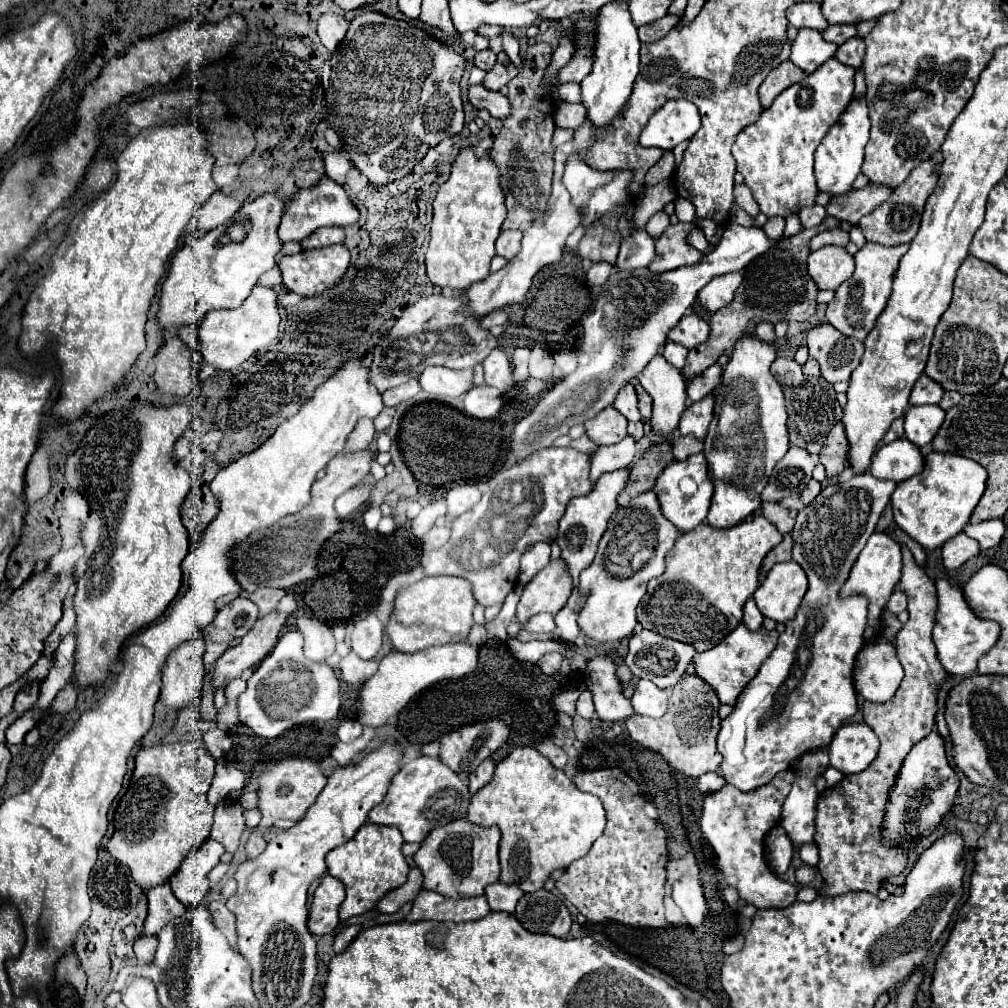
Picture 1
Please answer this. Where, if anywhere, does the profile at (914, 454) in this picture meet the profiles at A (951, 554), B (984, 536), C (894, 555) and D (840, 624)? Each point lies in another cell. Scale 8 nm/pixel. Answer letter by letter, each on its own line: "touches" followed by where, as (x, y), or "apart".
A: apart
B: apart
C: apart
D: touches (883, 479)

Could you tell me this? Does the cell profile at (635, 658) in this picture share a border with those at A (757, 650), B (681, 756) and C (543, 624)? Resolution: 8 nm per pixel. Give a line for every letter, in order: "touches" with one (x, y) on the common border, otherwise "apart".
A: touches (691, 661)
B: touches (679, 679)
C: apart

